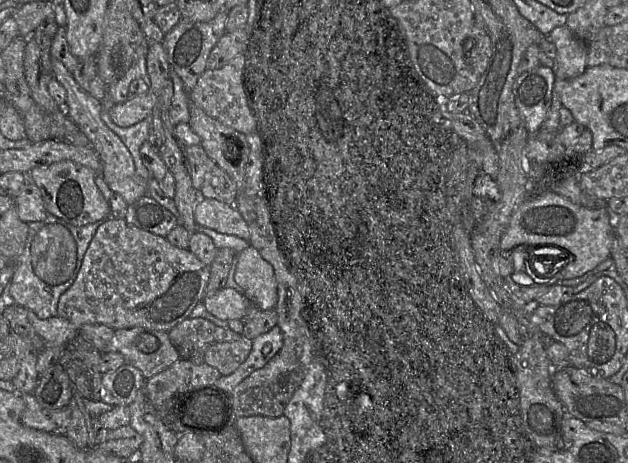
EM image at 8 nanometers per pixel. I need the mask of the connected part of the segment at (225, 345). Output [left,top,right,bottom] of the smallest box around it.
[203,336,252,376]

